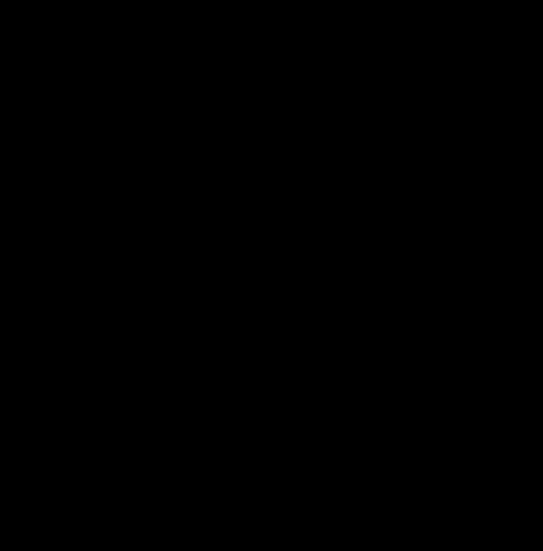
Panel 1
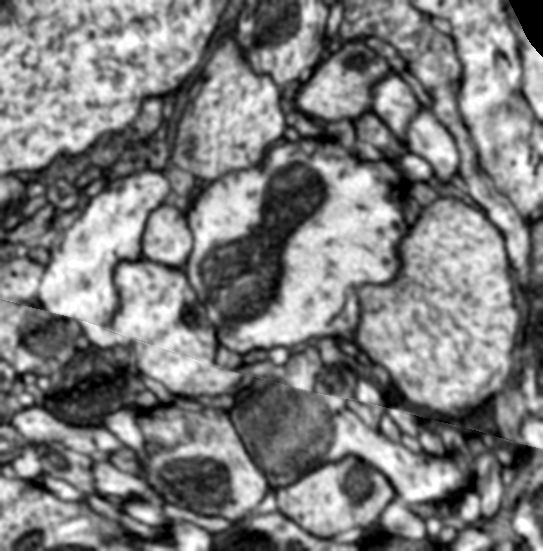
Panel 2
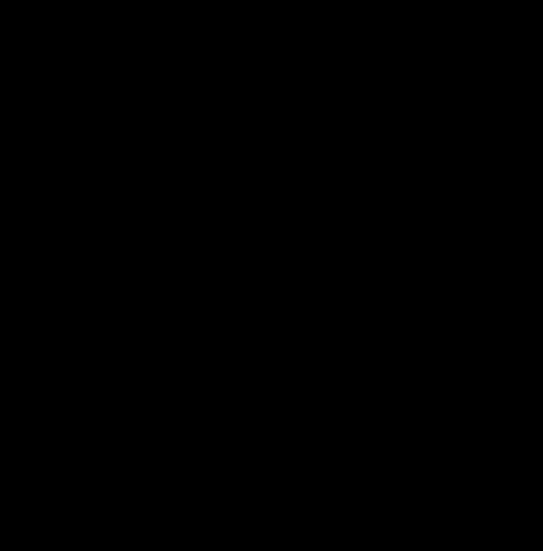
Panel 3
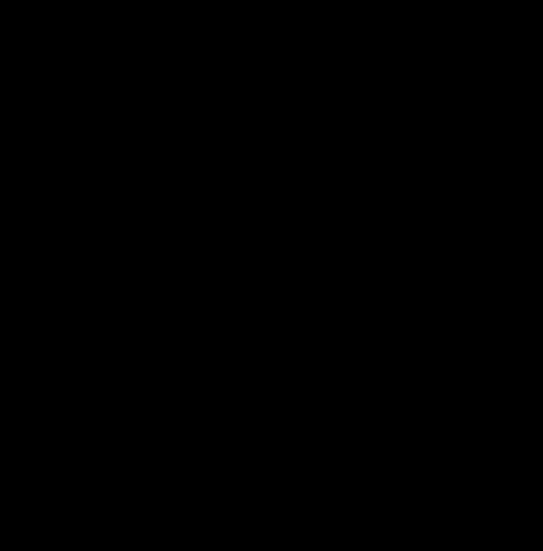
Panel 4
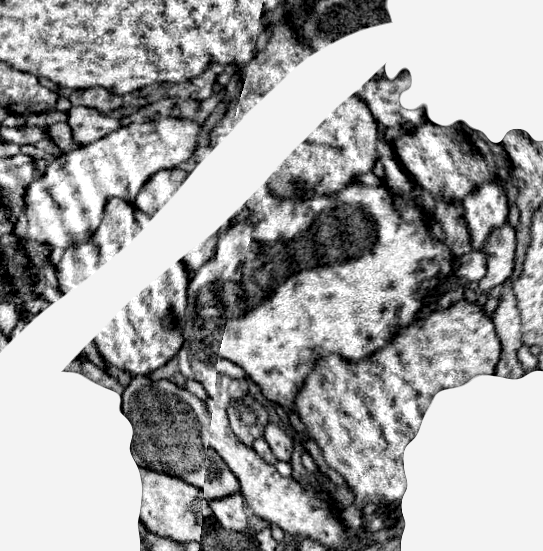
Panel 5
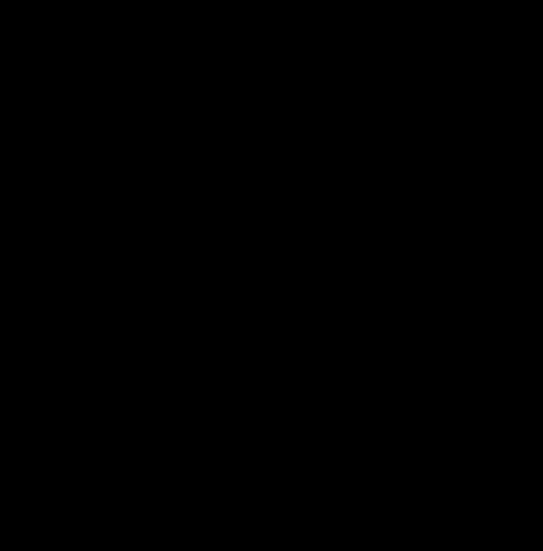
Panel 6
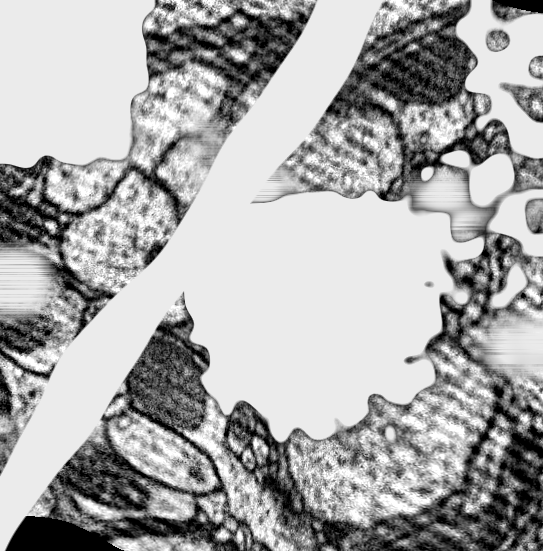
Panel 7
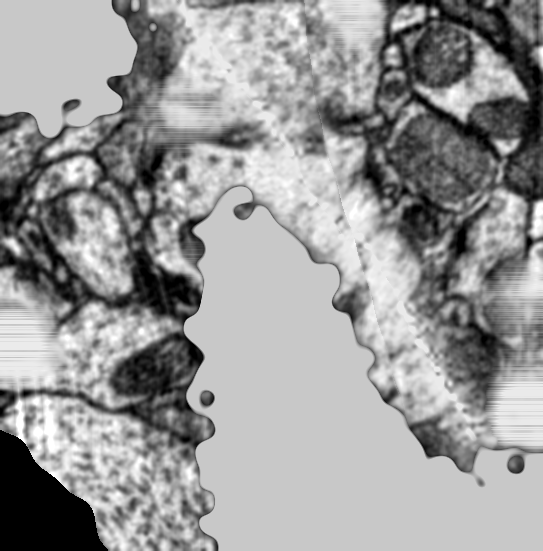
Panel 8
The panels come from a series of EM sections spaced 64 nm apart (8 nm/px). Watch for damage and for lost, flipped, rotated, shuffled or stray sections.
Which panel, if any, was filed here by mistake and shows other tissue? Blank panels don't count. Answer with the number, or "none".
none

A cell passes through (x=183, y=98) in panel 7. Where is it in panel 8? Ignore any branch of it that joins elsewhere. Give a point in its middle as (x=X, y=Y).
(x=411, y=388)

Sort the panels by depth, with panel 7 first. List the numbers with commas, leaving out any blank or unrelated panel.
7, 5, 2, 8

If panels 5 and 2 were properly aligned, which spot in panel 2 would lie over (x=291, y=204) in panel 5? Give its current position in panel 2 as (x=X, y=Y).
(x=242, y=199)

